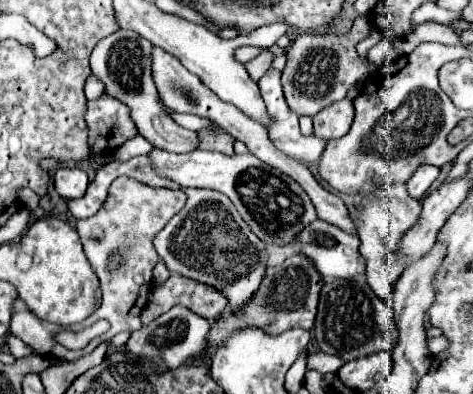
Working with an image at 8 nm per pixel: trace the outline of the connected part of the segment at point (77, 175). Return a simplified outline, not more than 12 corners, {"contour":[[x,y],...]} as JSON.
{"contour":[[61,166],[55,188],[67,200],[85,196],[89,176]]}

